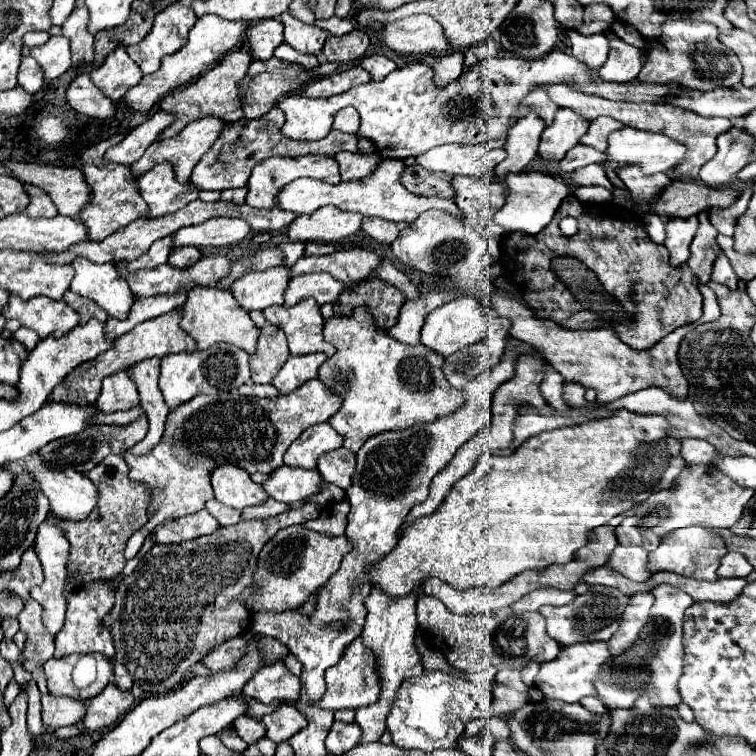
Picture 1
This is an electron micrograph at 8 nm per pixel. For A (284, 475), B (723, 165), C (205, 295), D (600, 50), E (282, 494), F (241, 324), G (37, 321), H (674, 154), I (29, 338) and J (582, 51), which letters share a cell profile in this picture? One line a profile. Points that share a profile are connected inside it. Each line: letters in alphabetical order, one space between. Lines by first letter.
A E
B
C F
D J
G
H
I

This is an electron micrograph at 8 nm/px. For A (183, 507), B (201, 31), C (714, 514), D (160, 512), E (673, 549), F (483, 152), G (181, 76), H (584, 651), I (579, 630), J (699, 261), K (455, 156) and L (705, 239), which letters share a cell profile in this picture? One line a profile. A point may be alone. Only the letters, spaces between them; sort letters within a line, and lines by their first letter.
A D
B G
C
E
F K
H
I
J L

